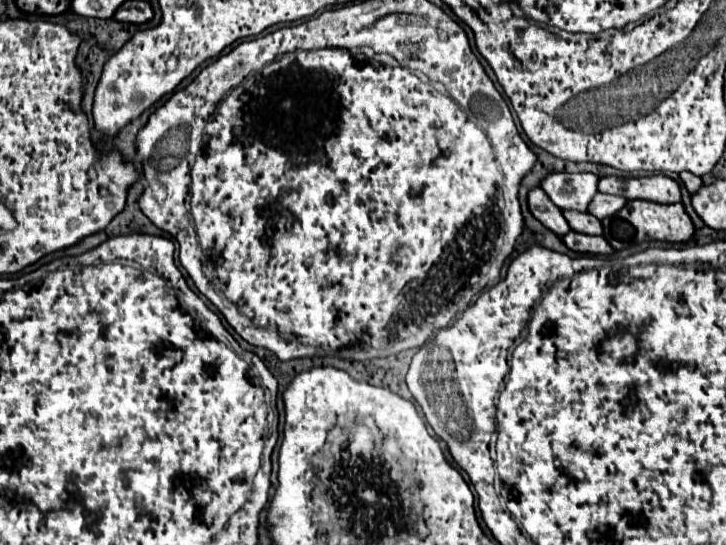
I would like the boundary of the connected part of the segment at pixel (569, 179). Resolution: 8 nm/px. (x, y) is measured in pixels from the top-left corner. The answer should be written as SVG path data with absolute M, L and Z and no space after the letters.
M548 174L540 188L550 196L550 200L560 210L576 210L586 212L592 196L598 194L598 180L596 174Z

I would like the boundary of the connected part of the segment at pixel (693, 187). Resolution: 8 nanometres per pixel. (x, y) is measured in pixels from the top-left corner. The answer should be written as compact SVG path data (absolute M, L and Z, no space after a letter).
M680 172L680 180L684 182L684 186L688 188L690 194L696 194L702 186L702 178L698 178L696 174L690 174L690 172Z

